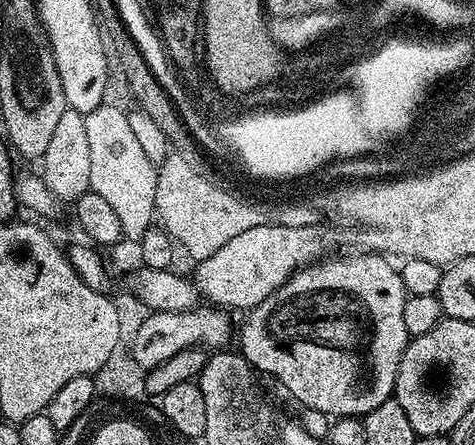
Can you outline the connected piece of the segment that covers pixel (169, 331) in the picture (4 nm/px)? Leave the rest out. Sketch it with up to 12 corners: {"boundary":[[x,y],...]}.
{"boundary":[[220,307],[152,312],[131,340],[138,368],[188,349],[221,349],[235,325]]}

